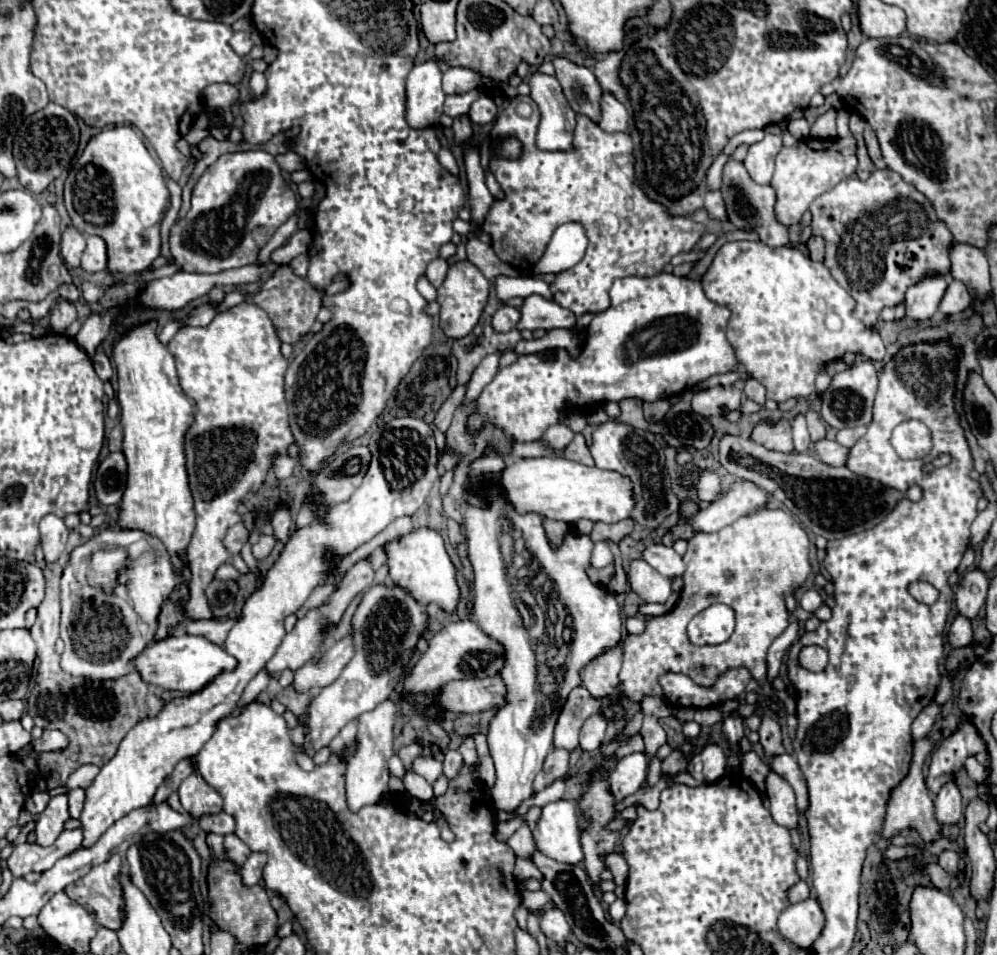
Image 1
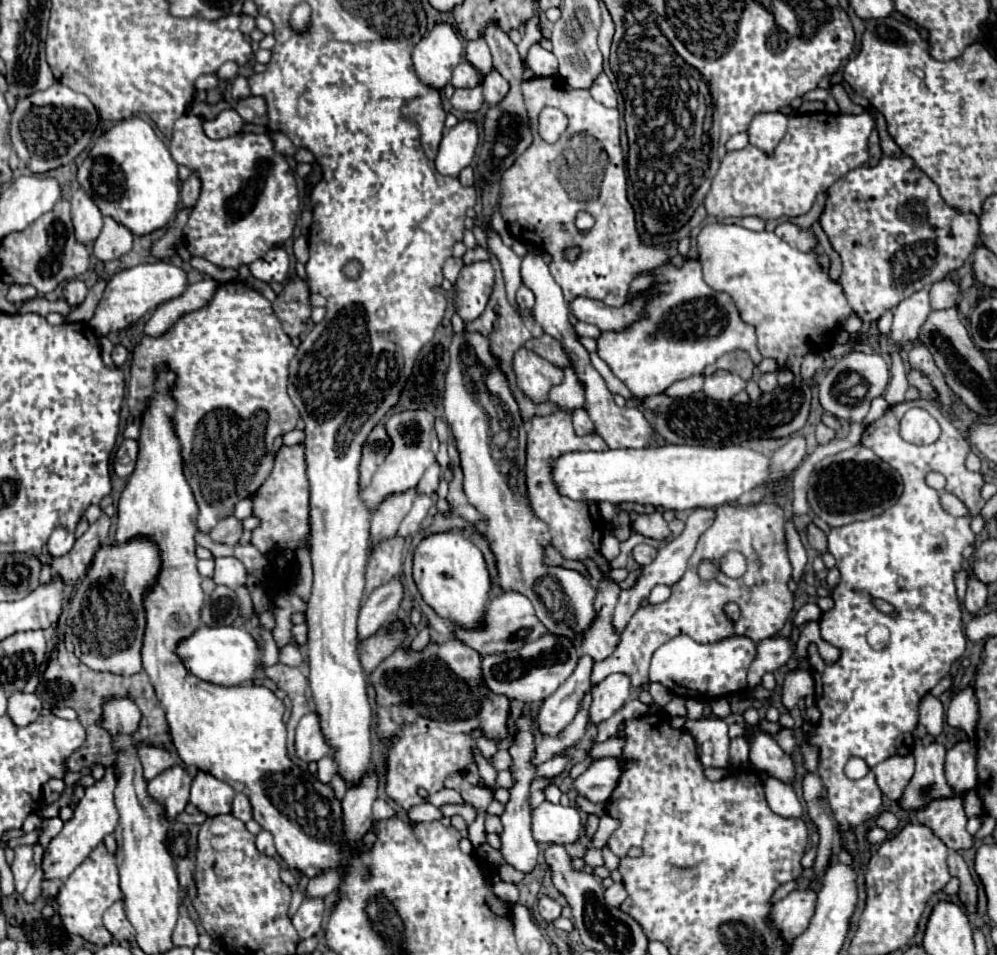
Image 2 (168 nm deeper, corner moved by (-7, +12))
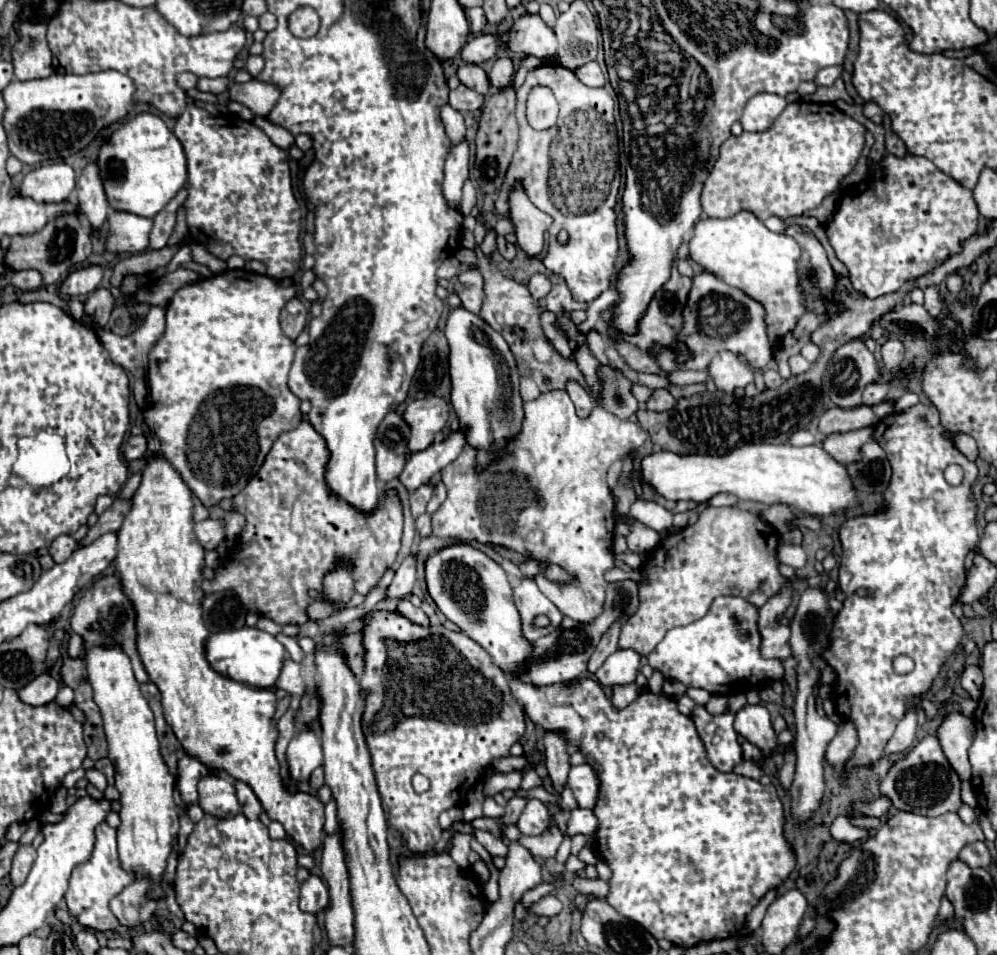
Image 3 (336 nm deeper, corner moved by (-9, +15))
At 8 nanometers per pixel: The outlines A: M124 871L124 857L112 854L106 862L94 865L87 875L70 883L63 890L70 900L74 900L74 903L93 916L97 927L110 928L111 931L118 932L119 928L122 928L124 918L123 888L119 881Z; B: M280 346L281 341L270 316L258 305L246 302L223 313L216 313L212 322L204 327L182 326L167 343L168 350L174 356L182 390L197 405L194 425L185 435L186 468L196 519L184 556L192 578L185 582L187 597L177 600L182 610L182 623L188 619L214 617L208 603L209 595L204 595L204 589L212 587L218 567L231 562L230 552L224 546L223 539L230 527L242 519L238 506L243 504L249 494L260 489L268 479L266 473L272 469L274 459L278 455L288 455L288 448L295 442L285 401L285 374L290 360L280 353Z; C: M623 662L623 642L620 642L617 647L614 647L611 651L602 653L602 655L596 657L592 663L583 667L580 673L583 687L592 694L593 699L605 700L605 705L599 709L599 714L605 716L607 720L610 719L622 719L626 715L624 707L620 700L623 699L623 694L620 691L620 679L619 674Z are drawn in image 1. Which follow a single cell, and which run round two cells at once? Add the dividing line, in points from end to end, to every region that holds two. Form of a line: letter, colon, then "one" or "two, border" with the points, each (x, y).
A: one
B: one
C: one

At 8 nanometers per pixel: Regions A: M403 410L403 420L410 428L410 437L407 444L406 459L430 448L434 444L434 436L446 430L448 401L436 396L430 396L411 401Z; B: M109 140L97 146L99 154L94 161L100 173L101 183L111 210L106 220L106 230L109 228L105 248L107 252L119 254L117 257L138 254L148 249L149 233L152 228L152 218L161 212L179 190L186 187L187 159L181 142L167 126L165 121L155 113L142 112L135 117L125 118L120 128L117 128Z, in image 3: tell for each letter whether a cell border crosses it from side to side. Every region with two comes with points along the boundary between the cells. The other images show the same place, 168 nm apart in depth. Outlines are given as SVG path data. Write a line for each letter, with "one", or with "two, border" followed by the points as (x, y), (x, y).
A: one
B: two, border (111, 209), (128, 211), (151, 219)

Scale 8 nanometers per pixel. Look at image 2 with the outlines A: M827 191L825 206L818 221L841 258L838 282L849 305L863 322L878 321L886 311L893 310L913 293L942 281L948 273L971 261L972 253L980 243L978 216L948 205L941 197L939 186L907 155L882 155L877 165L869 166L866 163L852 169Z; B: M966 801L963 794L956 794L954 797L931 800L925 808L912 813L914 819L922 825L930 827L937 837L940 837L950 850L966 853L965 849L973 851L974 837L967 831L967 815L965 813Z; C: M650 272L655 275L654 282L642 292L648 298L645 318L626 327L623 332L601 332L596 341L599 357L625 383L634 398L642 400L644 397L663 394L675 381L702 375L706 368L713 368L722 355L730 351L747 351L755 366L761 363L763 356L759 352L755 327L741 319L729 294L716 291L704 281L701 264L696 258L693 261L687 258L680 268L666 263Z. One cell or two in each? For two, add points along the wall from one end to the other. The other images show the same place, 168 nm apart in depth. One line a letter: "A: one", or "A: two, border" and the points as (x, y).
A: one
B: one
C: one

